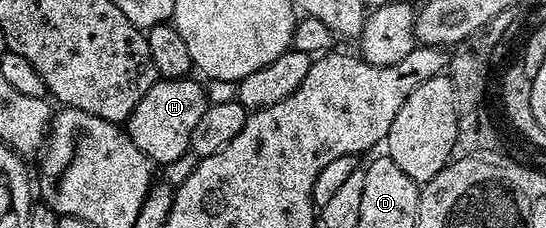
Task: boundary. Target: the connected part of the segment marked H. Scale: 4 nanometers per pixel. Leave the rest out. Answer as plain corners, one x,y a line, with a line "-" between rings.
191,76
157,79
154,87
150,87
150,91
138,99
138,107
134,107
127,119
129,139
157,166
174,163
174,159
182,159
182,155
189,153
192,148
190,135
194,135
198,119
202,119
209,107
209,98
204,98
199,83
192,80

